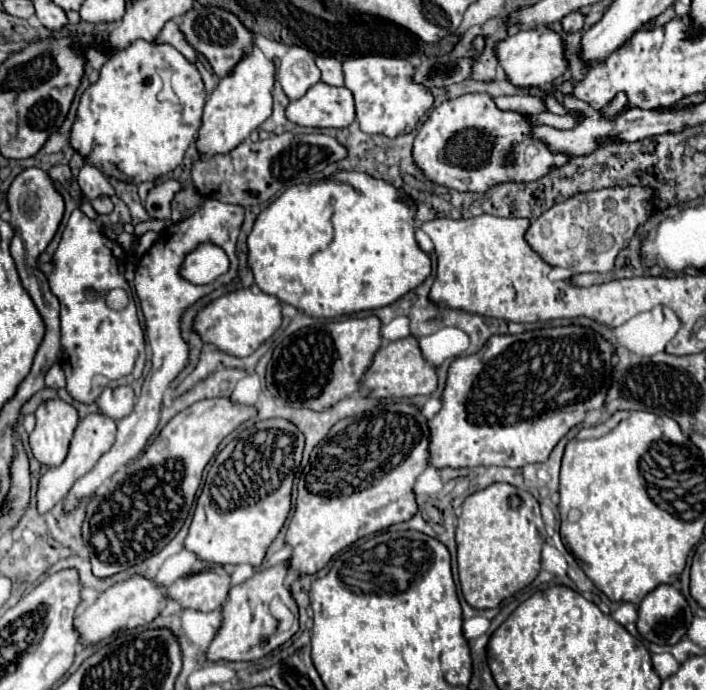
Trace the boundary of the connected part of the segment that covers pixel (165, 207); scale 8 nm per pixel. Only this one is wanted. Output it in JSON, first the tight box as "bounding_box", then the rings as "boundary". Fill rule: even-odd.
{"bounding_box":[146,179,180,219],"boundary":[[[170,179],[148,193],[146,211],[152,219],[170,219],[170,201],[178,193],[178,187],[180,183],[176,179]]]}

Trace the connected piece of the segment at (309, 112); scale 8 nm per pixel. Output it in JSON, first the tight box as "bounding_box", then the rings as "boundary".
{"bounding_box":[286,83,354,127],"boundary":[[[326,83],[312,85],[298,101],[290,101],[286,107],[286,119],[302,127],[348,127],[354,121],[354,99],[346,87],[332,87]]]}

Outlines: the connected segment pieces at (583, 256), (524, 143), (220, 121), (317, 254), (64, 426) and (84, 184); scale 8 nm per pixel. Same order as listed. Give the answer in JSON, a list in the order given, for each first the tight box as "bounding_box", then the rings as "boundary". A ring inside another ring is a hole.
[{"bounding_box":[526,187,654,273],"boundary":[[[610,187],[578,193],[532,221],[526,231],[526,243],[552,267],[564,267],[572,273],[608,273],[618,251],[652,215],[652,195],[654,191],[646,187]]]},{"bounding_box":[412,95,570,193],"boundary":[[[462,95],[432,107],[428,119],[422,123],[414,139],[412,161],[426,175],[426,179],[436,185],[478,193],[506,181],[536,181],[552,167],[562,167],[566,161],[570,161],[568,155],[552,153],[542,141],[534,141],[530,131],[532,127],[520,113],[500,111],[490,95]],[[510,151],[516,153],[516,161],[506,165]]]},{"bounding_box":[196,47,274,155],"boundary":[[[252,47],[244,59],[234,67],[234,73],[220,79],[218,89],[208,97],[204,105],[202,125],[196,137],[196,149],[200,155],[230,153],[238,147],[254,129],[260,127],[272,115],[272,87],[274,87],[274,63],[264,57],[258,47]]]},{"bounding_box":[248,173,430,319],"boundary":[[[354,173],[350,177],[344,175],[344,179],[346,179],[344,183],[328,179],[328,181],[318,181],[318,183],[310,183],[310,185],[304,185],[304,183],[292,185],[256,217],[254,229],[248,235],[248,265],[254,273],[254,281],[260,287],[260,291],[278,297],[282,303],[296,307],[298,311],[306,313],[308,317],[332,319],[332,317],[340,317],[340,315],[350,315],[350,313],[358,313],[358,311],[372,311],[372,309],[386,307],[386,305],[398,301],[408,291],[416,289],[430,275],[430,257],[418,247],[418,243],[414,239],[414,207],[406,199],[394,199],[392,185],[382,181],[382,179],[374,179],[366,173]]]},{"bounding_box":[30,399,78,467],"boundary":[[[52,399],[36,409],[36,427],[30,433],[30,449],[34,457],[46,467],[58,467],[68,453],[72,433],[78,423],[78,411]]]},{"bounding_box":[76,163,114,201],"boundary":[[[86,163],[80,169],[76,181],[78,181],[78,187],[84,193],[84,197],[88,197],[90,201],[96,199],[96,197],[100,197],[100,195],[108,195],[108,197],[114,195],[114,189],[112,189],[108,177],[100,169],[96,169],[94,165],[90,165],[90,163]]]}]

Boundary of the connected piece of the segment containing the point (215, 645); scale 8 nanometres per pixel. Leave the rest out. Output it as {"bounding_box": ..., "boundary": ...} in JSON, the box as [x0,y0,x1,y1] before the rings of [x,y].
{"bounding_box":[206,565,296,661],"boundary":[[[276,565],[276,567],[254,573],[254,577],[230,589],[228,599],[222,605],[222,625],[218,627],[214,641],[206,649],[208,661],[254,661],[268,655],[272,649],[276,649],[278,645],[282,645],[294,635],[294,633],[276,633],[278,623],[268,613],[270,601],[274,597],[280,597],[296,617],[296,603],[288,587],[284,585],[286,571],[288,571],[288,565]]]}

